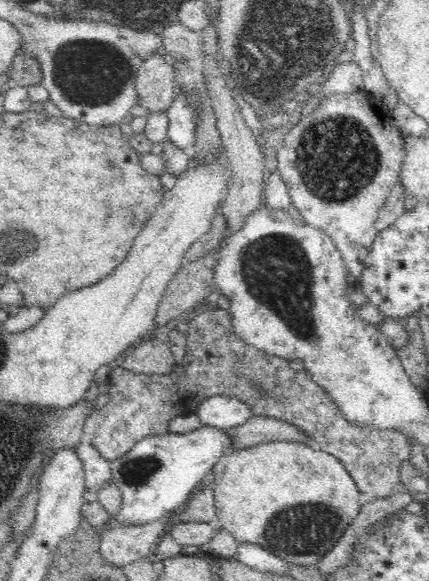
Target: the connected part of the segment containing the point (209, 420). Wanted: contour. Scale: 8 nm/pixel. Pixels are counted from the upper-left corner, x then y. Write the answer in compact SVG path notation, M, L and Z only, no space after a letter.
M213 396L198 404L194 413L203 425L229 429L245 424L253 414L251 409L237 398Z

